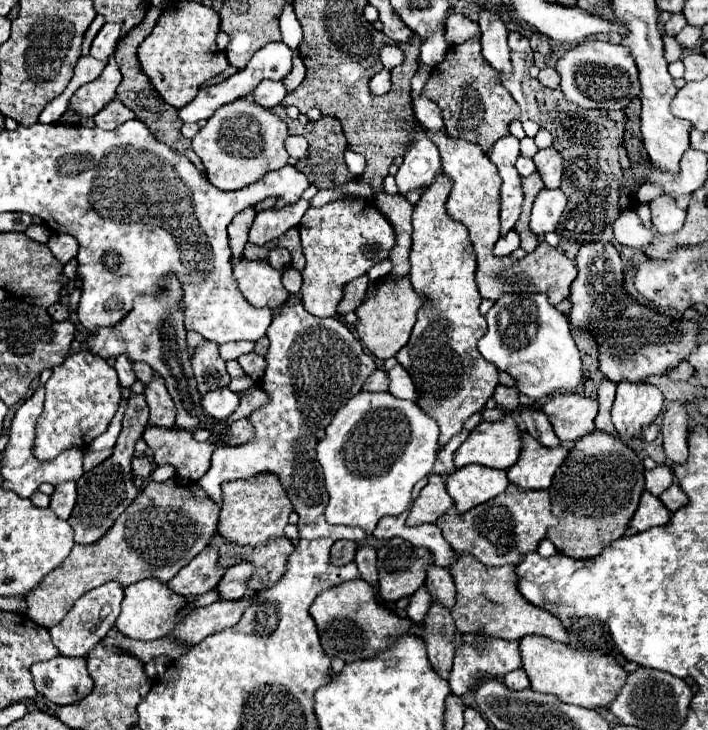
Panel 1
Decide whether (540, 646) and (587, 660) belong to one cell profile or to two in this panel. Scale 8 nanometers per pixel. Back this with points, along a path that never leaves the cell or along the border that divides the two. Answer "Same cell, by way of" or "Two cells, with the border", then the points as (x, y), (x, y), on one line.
Same cell, by way of (563, 660)

